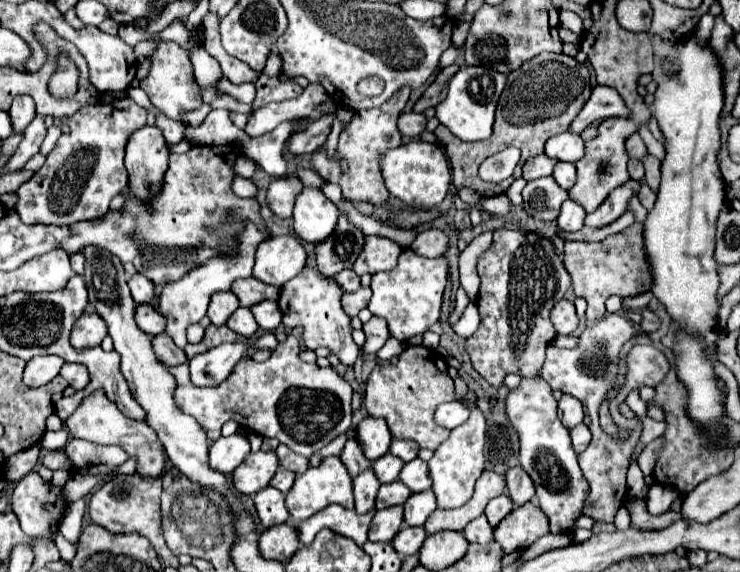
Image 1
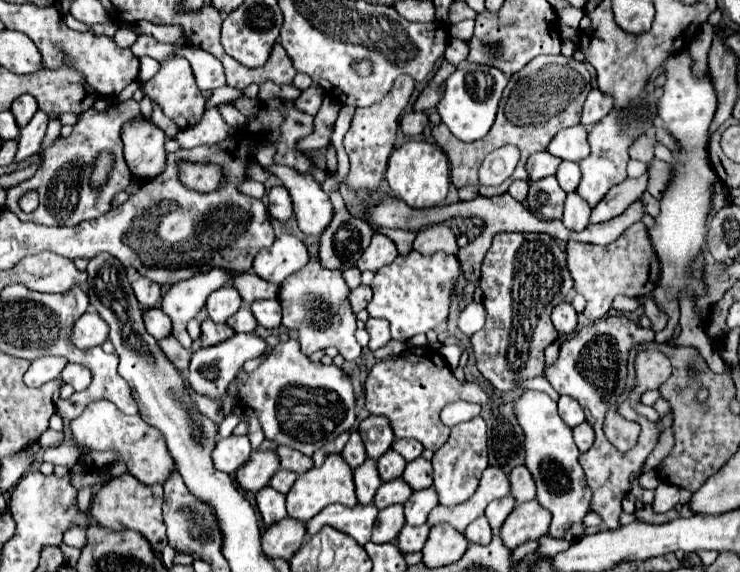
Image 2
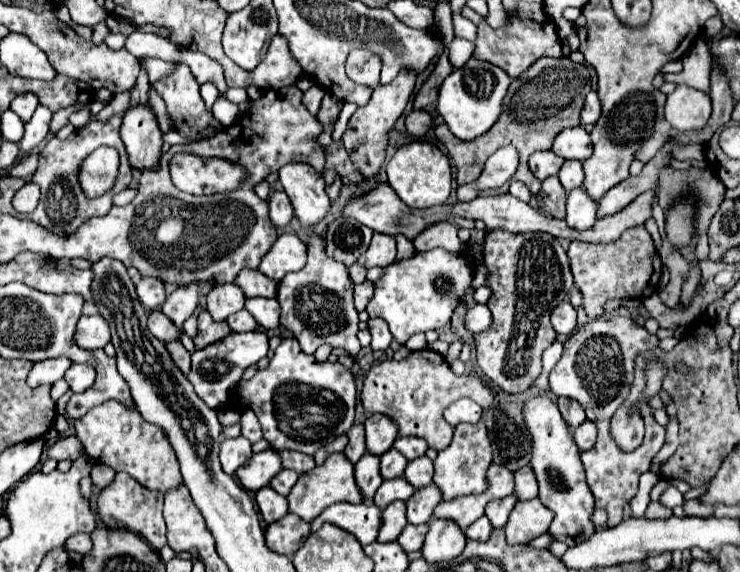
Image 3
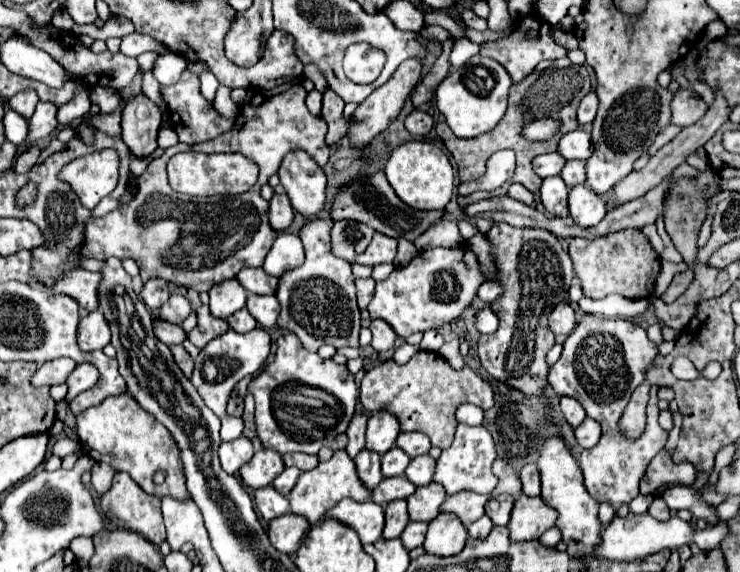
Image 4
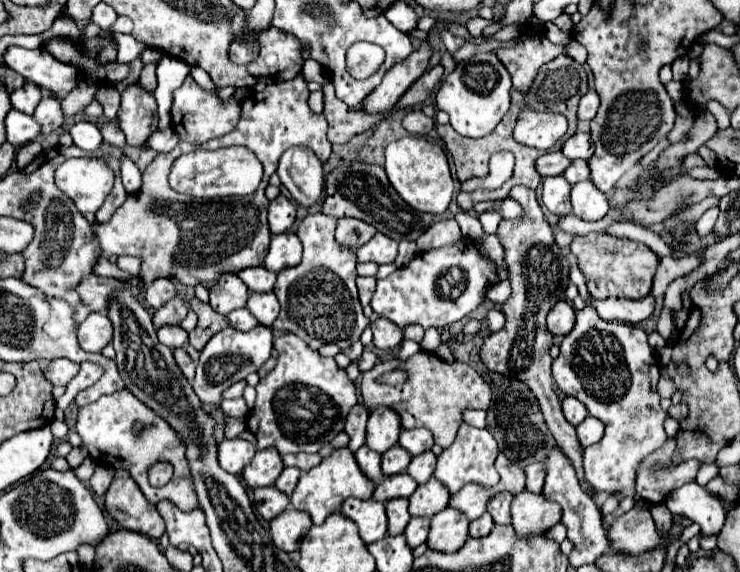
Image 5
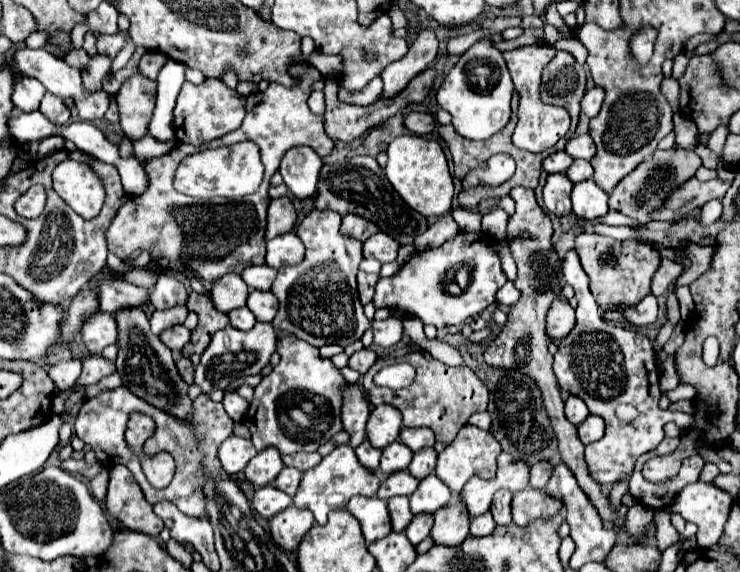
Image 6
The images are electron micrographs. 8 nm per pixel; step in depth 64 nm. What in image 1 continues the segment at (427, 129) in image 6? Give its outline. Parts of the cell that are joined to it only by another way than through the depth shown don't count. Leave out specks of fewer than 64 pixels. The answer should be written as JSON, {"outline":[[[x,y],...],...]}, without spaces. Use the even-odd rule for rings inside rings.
{"outline":[[[404,112],[398,118],[398,130],[408,136],[408,138],[418,138],[426,128],[426,118],[424,114],[416,114],[416,112]]]}

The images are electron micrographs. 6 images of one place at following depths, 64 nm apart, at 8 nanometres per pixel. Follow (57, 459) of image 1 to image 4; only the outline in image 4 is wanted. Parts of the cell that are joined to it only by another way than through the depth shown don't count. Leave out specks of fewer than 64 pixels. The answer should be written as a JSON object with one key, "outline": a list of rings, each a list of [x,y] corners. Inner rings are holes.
{"outline":[[[60,434],[60,436],[56,438],[54,446],[52,446],[52,454],[58,456],[58,458],[64,458],[66,454],[74,454],[74,452],[78,452],[78,454],[82,452],[80,442],[74,440],[74,438],[70,438],[70,436],[66,436],[66,434]]]}

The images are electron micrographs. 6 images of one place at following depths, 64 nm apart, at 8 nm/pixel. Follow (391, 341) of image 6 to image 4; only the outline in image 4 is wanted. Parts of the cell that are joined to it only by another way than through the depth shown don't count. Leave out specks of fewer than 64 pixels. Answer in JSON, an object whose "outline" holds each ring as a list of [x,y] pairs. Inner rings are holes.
{"outline":[[[372,320],[370,330],[372,330],[372,348],[376,352],[384,352],[384,350],[394,348],[396,334],[392,332],[392,328],[384,320]]]}

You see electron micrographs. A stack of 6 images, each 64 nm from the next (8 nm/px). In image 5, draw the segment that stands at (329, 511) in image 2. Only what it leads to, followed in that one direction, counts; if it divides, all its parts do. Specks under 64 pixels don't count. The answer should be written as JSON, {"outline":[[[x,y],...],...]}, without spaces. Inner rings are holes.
{"outline":[[[348,498],[342,502],[338,512],[350,518],[352,522],[356,522],[364,544],[372,544],[386,536],[388,520],[386,520],[386,508],[382,502],[376,502],[372,498],[370,500]]]}

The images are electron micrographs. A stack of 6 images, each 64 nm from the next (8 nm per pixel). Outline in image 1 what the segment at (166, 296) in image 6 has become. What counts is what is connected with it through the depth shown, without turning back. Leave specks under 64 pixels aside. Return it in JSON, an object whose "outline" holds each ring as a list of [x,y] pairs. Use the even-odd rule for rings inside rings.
{"outline":[[[136,274],[128,280],[128,286],[132,290],[132,298],[136,304],[150,304],[154,300],[154,284],[146,276]]]}

